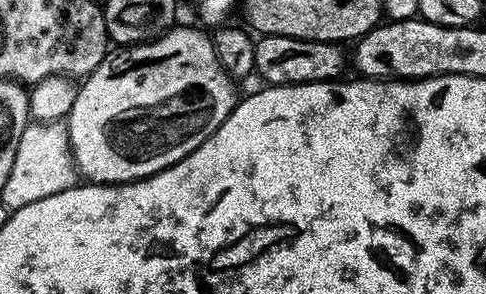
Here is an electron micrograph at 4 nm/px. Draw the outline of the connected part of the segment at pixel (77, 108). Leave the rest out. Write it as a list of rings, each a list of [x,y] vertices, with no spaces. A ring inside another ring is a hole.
[[[172,26],[167,32],[147,42],[128,46],[117,52],[120,53],[116,57],[113,55],[111,58],[104,59],[94,71],[87,73],[85,80],[88,81],[79,85],[74,106],[66,117],[68,137],[72,143],[74,159],[82,169],[83,179],[94,184],[129,184],[131,180],[145,180],[146,177],[154,175],[155,172],[166,170],[171,164],[178,163],[198,146],[202,146],[202,142],[206,142],[206,138],[214,135],[218,126],[222,126],[222,122],[226,122],[226,118],[234,111],[238,103],[238,95],[236,96],[237,81],[229,75],[222,66],[222,62],[218,60],[218,54],[212,45],[211,35],[207,31],[204,33],[199,32],[196,28]]]

